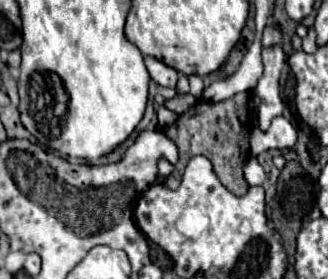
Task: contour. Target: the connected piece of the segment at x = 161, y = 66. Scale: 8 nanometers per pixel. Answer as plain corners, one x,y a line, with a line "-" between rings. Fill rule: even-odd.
145,57
145,65
147,65
147,71
151,75
151,79
157,83
157,85
163,85
163,87
175,87
177,83
177,71
167,67
165,63
157,61
155,57

